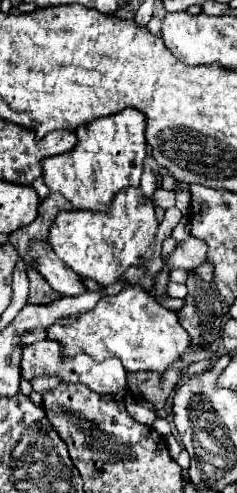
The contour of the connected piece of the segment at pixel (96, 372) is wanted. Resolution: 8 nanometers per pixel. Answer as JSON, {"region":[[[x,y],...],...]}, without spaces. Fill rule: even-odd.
{"region":[[[39,340],[35,344],[29,344],[23,348],[23,360],[21,360],[21,376],[31,382],[33,378],[37,376],[57,376],[63,384],[85,384],[89,390],[97,392],[97,394],[117,394],[117,392],[125,392],[125,408],[129,412],[129,416],[141,424],[153,424],[155,422],[155,412],[147,410],[145,406],[137,404],[133,400],[133,394],[129,392],[127,388],[127,372],[121,364],[121,360],[117,358],[109,358],[109,360],[103,360],[103,362],[97,362],[85,354],[81,356],[73,356],[73,358],[67,358],[65,354],[65,348],[61,342],[57,340]]]}

